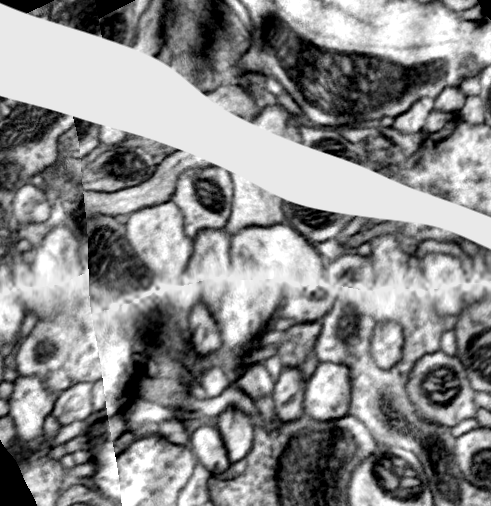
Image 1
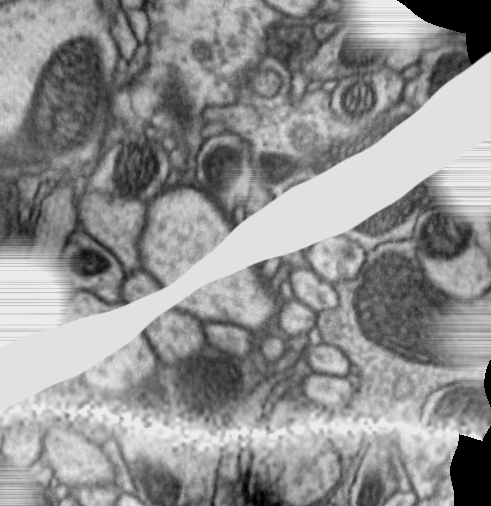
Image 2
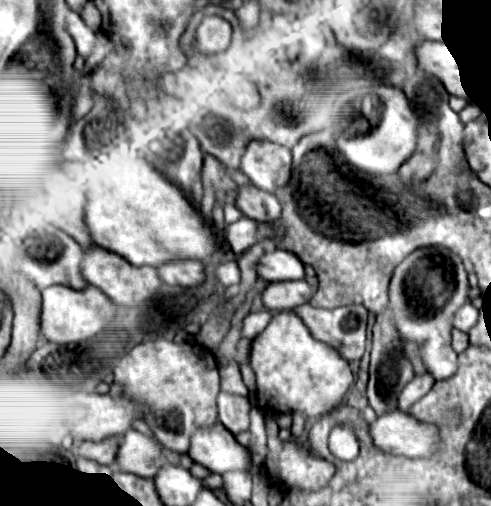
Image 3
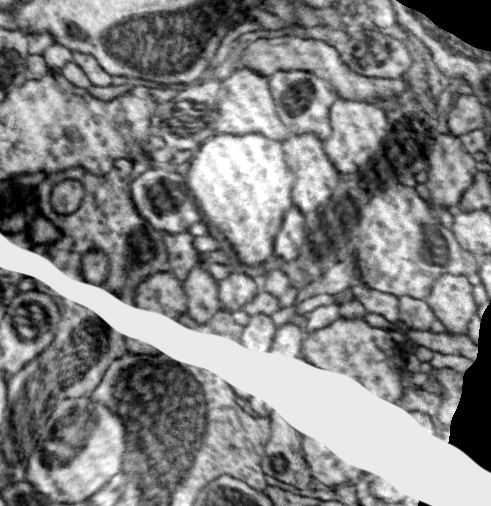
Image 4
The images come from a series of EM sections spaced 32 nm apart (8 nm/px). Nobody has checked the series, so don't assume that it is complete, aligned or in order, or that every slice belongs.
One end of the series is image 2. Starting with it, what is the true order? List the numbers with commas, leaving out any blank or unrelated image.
2, 4, 3, 1

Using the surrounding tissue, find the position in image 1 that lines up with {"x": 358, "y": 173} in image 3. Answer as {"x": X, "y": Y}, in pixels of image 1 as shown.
{"x": 345, "y": 488}

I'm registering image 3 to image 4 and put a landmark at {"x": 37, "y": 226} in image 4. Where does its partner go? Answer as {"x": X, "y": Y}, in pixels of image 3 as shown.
{"x": 244, "y": 12}

